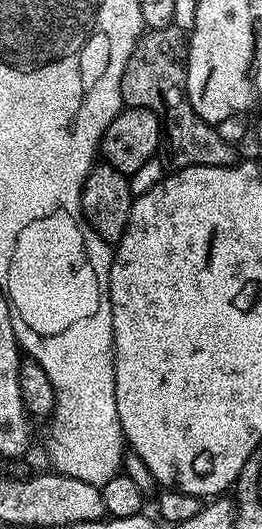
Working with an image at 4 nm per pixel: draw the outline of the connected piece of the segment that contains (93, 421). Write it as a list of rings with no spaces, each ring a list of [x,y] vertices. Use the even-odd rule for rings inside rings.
[[[104,309],[104,315],[92,317],[92,321],[80,321],[70,331],[62,331],[64,335],[60,339],[52,341],[52,347],[48,345],[27,345],[23,352],[28,354],[31,349],[44,349],[44,362],[41,365],[50,365],[50,383],[54,383],[54,395],[56,396],[56,410],[52,412],[48,429],[48,457],[52,460],[51,468],[58,473],[64,473],[74,479],[82,479],[82,483],[90,483],[97,487],[105,485],[110,479],[114,479],[116,474],[121,472],[121,465],[126,452],[126,442],[122,423],[118,419],[118,403],[116,402],[116,356],[112,350],[112,309]]]

